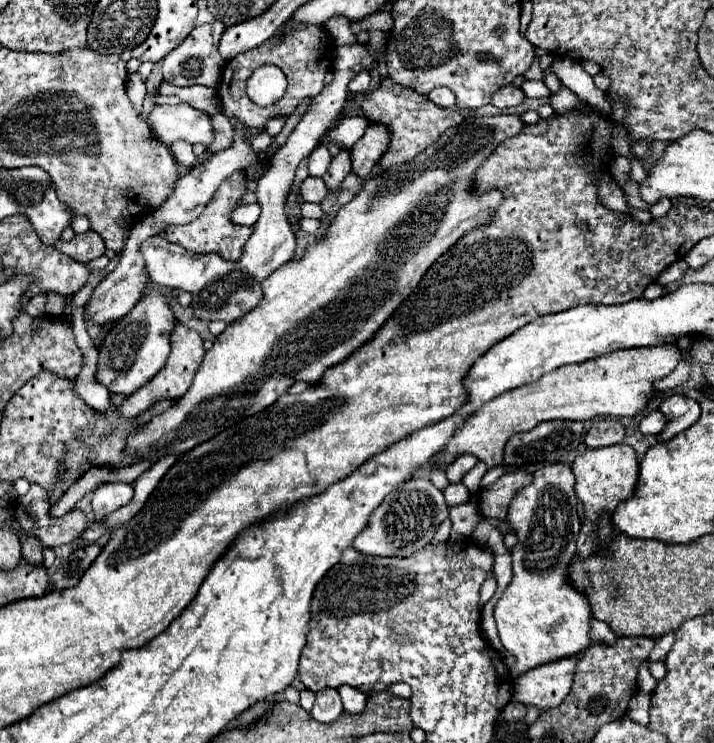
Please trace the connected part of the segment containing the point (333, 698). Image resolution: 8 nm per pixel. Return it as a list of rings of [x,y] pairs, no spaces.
[[[322,689],[316,693],[316,703],[312,709],[312,717],[322,723],[330,723],[338,719],[342,713],[342,701],[336,689]]]

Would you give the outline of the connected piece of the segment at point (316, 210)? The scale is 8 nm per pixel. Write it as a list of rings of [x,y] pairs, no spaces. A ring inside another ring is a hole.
[[[302,203],[302,217],[312,217],[312,219],[322,219],[322,217],[324,217],[322,205],[316,205],[316,203]]]

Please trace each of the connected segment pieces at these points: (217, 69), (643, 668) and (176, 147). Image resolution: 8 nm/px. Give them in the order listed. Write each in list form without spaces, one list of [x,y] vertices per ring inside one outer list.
[[[214,21],[210,25],[198,25],[192,29],[192,33],[162,59],[162,71],[164,81],[174,85],[206,85],[206,87],[218,87],[224,59],[218,53],[218,43],[224,33],[224,23]]]
[[[644,661],[638,669],[638,687],[640,691],[646,691],[646,693],[650,693],[656,687],[656,679],[648,671],[648,661]]]
[[[180,141],[180,143],[174,143],[170,149],[172,149],[172,153],[174,153],[174,157],[176,157],[176,161],[178,161],[180,165],[190,167],[190,165],[196,161],[196,155],[192,153],[192,145],[190,145],[190,143]]]

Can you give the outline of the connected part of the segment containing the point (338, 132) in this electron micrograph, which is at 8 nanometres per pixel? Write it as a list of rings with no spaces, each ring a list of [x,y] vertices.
[[[346,117],[340,121],[340,125],[336,129],[332,129],[328,133],[330,141],[334,141],[338,147],[342,145],[354,145],[366,131],[366,127],[370,125],[370,121],[364,117]]]

